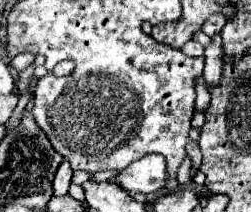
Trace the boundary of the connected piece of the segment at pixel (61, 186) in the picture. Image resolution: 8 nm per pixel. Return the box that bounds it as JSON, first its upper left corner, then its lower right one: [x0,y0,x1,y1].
[53,162,73,196]

